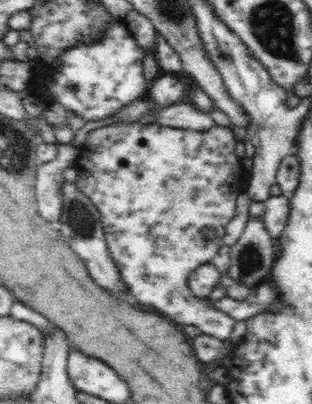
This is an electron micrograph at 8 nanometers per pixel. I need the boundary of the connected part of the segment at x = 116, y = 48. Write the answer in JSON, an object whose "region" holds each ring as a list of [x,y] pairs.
{"region":[[[120,19],[107,24],[103,39],[95,42],[81,42],[53,63],[36,60],[33,66],[51,69],[49,92],[53,102],[59,102],[67,115],[77,115],[87,121],[101,121],[109,115],[115,115],[119,109],[129,105],[135,99],[143,99],[143,94],[150,88],[150,82],[143,76],[143,60],[146,53],[137,46],[132,33]]]}

